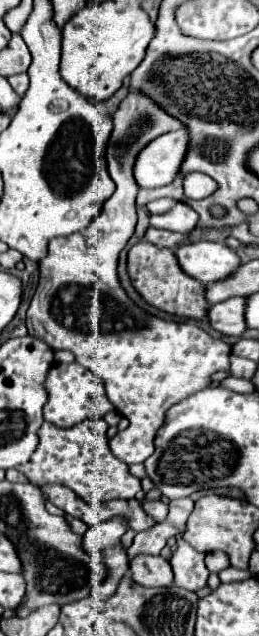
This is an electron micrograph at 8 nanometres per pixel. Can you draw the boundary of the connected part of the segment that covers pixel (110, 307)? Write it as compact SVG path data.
M129 93L123 103L119 105L117 113L113 115L113 133L109 137L107 147L107 169L109 177L115 183L113 195L105 201L101 213L93 219L93 223L85 229L85 233L73 233L67 237L55 237L49 241L47 257L39 261L39 289L31 299L31 305L27 309L27 329L29 335L45 341L49 347L67 349L75 353L75 359L79 365L91 369L97 373L105 387L107 397L115 405L115 409L121 409L121 415L129 419L129 427L125 431L119 431L113 439L109 439L111 451L125 461L131 463L143 463L153 453L153 439L157 429L163 423L165 411L179 403L181 399L205 389L211 385L209 377L217 371L231 371L229 369L229 353L231 347L223 339L215 339L203 329L195 327L193 323L175 323L175 321L163 321L153 315L145 315L139 307L135 307L125 291L119 285L117 277L117 257L129 237L135 231L137 213L135 213L135 195L137 185L133 181L133 161L137 153L155 137L181 129L183 125L165 115L165 111L157 109L147 97L141 97L137 93Z

